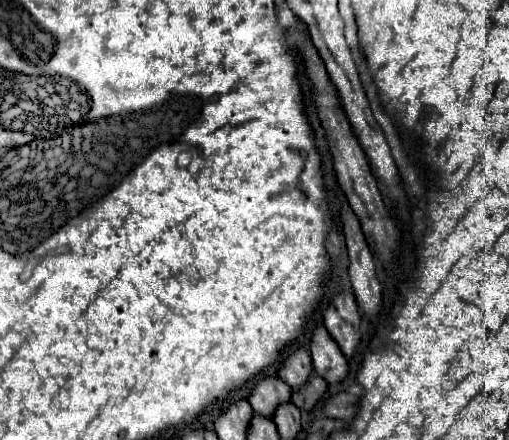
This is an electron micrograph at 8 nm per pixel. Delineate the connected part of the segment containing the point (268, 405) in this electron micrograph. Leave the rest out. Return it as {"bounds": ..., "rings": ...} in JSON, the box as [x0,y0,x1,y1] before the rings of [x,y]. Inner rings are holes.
{"bounds":[249,372,291,418],"rings":[[[269,372],[253,386],[253,392],[249,396],[249,404],[261,416],[271,418],[275,412],[275,406],[279,402],[287,402],[289,396],[291,396],[291,388],[275,372]]]}

